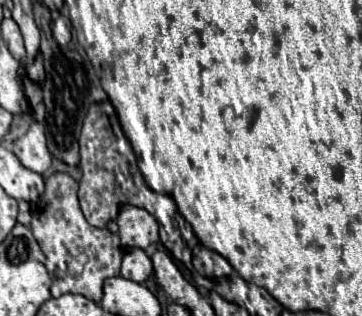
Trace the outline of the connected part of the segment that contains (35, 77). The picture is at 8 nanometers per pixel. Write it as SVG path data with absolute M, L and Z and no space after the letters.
M41 53L37 56L37 58L34 60L34 62L29 62L29 78L32 81L35 81L37 83L41 83L41 79L44 79L46 76L45 70L44 70L44 61L42 58Z

